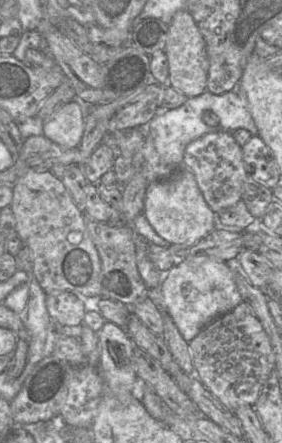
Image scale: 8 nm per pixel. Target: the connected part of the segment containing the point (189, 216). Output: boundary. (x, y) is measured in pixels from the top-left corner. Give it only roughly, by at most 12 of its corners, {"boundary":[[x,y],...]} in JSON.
{"boundary":[[183,165],[148,183],[143,214],[160,237],[186,247],[217,227]]}

